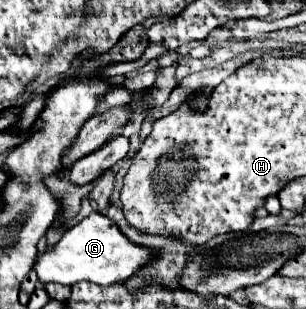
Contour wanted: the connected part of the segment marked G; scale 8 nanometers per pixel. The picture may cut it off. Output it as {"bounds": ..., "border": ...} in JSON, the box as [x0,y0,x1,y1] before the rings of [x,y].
{"bounds":[33,211,151,285],"border":[[[93,211],[81,223],[67,229],[59,243],[47,247],[41,257],[35,259],[33,271],[37,273],[43,285],[61,283],[75,285],[79,281],[91,281],[97,285],[113,285],[123,283],[129,275],[133,275],[141,265],[145,265],[151,257],[151,249],[139,247],[125,239],[119,227],[105,215]]]}

